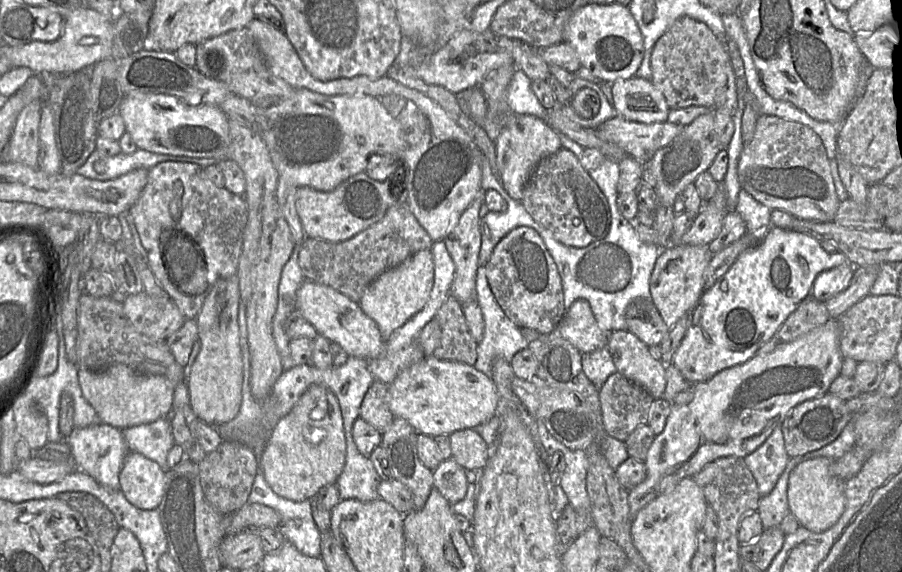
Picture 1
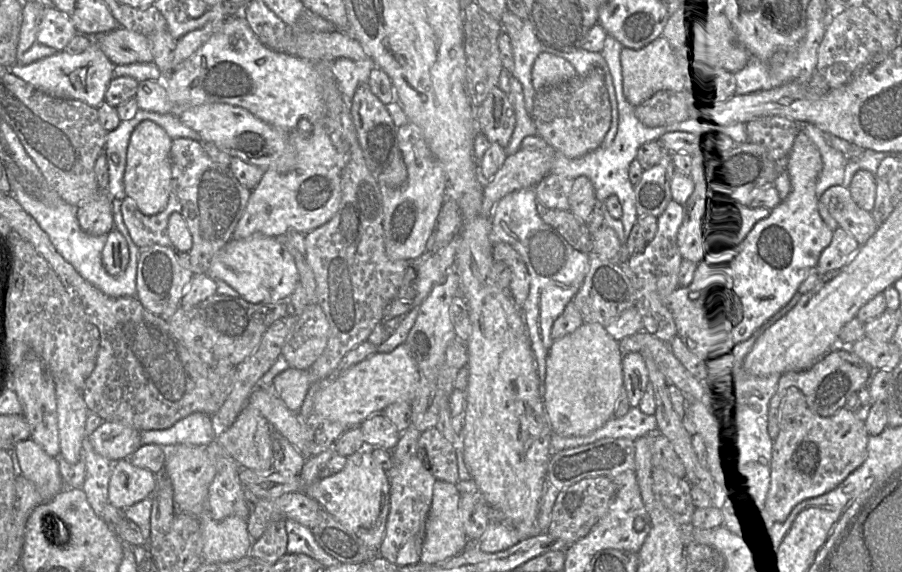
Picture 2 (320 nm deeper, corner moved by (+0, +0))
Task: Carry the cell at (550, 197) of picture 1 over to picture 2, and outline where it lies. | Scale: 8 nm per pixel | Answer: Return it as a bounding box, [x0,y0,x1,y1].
[535,174,574,210]

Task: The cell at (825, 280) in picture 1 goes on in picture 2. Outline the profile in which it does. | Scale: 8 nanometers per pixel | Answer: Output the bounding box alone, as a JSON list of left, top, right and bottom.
[816,226,860,273]

